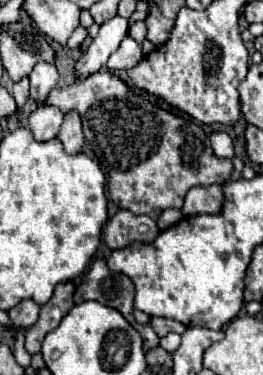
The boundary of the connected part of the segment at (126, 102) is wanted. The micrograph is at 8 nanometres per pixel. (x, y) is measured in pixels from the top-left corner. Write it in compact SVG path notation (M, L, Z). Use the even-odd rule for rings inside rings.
M101 69L67 87L55 87L43 105L55 105L63 113L75 109L81 115L85 139L109 173L109 195L121 209L157 219L163 209L181 209L185 193L195 185L225 183L233 175L233 161L219 159L211 151L209 137L189 117L159 109L137 95L113 73Z

